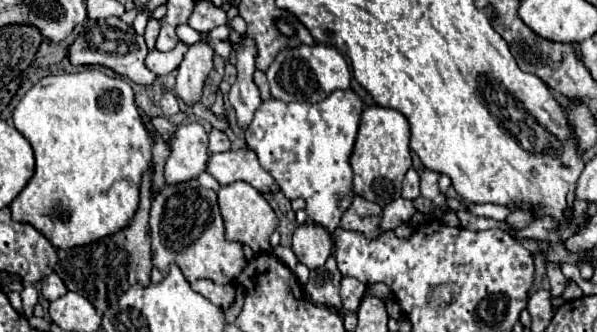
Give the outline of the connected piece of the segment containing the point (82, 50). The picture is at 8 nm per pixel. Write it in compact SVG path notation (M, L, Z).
M101 18L101 20L87 20L83 26L83 32L73 40L69 46L69 60L73 66L89 66L89 64L99 64L105 68L111 68L119 76L125 76L127 80L141 84L141 86L151 86L157 82L157 74L147 68L145 58L149 54L149 48L145 44L145 38L139 36L133 26L121 22L119 18Z

